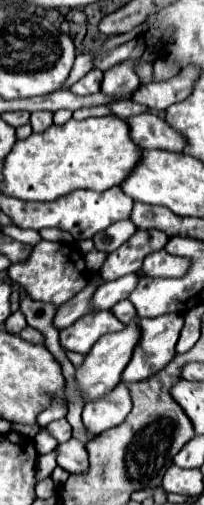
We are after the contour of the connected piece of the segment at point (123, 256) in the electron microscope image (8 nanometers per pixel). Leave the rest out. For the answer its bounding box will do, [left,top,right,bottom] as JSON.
[98,229,168,281]

